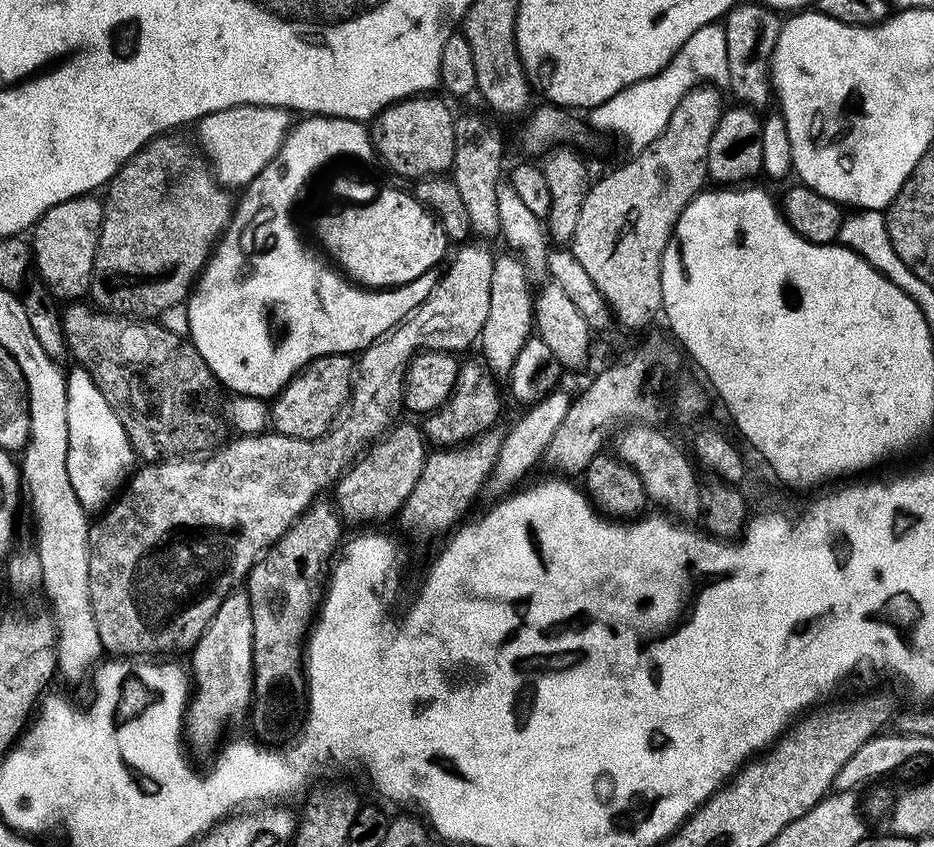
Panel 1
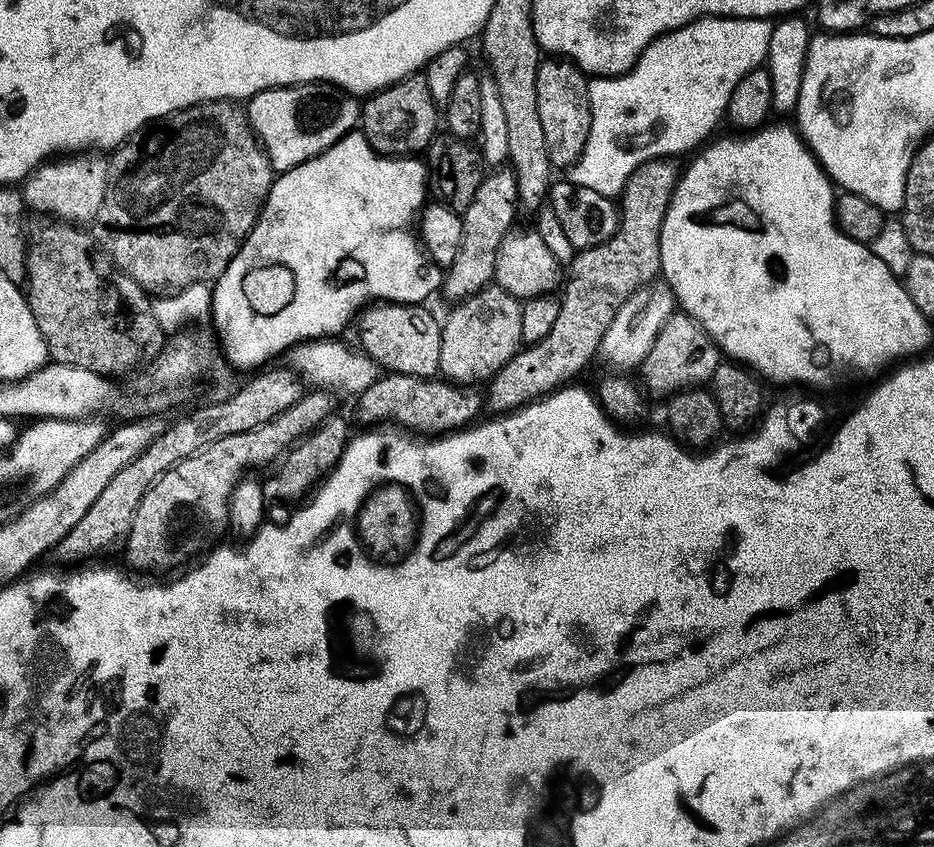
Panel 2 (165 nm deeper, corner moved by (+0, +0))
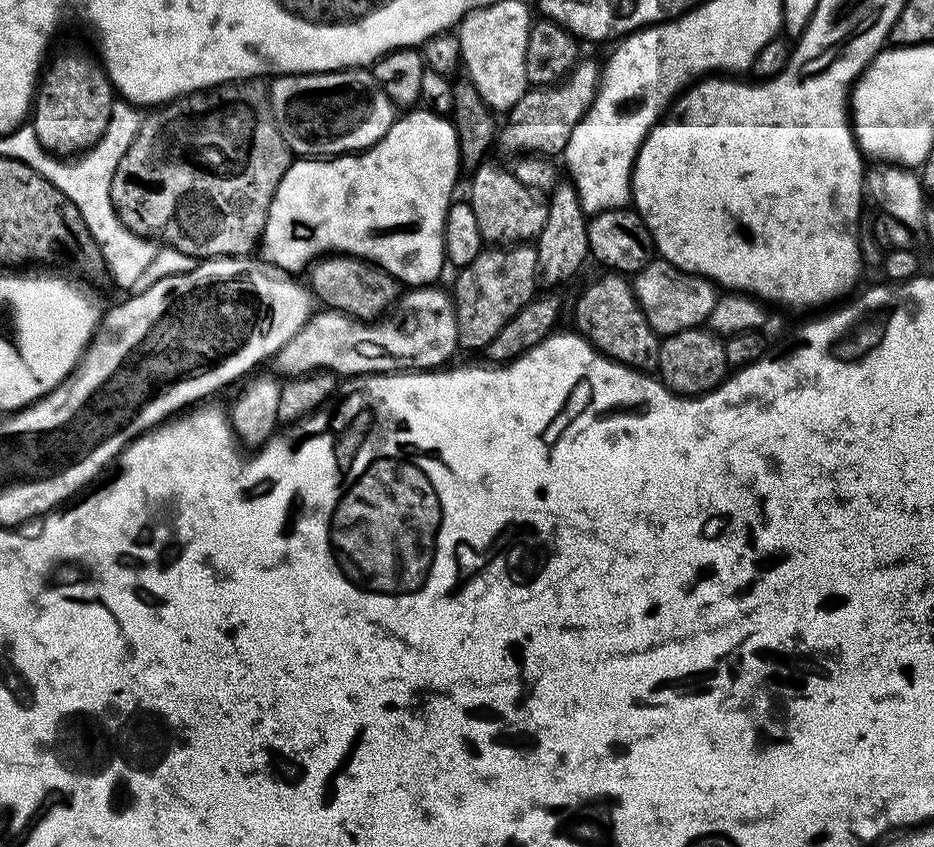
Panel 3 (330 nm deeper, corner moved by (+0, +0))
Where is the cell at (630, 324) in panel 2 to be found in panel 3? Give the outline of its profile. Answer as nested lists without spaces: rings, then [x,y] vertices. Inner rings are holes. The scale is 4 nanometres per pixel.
[[[663,258],[652,259],[646,267],[635,273],[632,285],[636,300],[651,328],[663,337],[705,323],[718,299],[718,290],[712,281],[683,272]]]

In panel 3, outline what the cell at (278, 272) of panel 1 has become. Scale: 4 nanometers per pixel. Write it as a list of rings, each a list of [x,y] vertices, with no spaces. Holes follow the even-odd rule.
[[[408,110],[390,126],[384,137],[370,148],[365,148],[355,154],[341,154],[331,158],[300,158],[286,170],[278,190],[274,194],[274,202],[270,202],[270,214],[266,218],[264,234],[258,245],[259,255],[264,263],[289,274],[300,274],[305,271],[317,258],[329,254],[343,254],[345,256],[361,256],[372,264],[386,270],[393,278],[404,286],[432,286],[446,268],[446,253],[444,250],[444,223],[448,217],[448,207],[454,202],[452,191],[456,188],[456,175],[462,172],[460,162],[460,143],[456,137],[456,128],[448,116],[440,116],[437,112],[427,110]]]

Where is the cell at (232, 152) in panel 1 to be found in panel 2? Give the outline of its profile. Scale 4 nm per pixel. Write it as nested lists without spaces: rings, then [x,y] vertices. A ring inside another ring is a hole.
[[[287,84],[284,88],[267,88],[254,94],[246,104],[248,124],[260,145],[268,153],[273,173],[290,171],[294,166],[322,154],[334,142],[353,131],[362,120],[362,104],[355,95],[349,94],[335,84]]]

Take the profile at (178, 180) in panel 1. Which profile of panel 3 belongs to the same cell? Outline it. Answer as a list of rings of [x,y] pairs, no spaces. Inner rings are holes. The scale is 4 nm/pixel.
[[[263,79],[233,80],[227,84],[216,84],[199,92],[189,92],[187,96],[177,96],[167,104],[157,107],[140,124],[136,137],[128,140],[129,149],[125,157],[114,171],[110,186],[110,198],[116,208],[117,215],[124,226],[137,235],[147,238],[165,236],[167,243],[186,255],[195,257],[197,261],[212,260],[216,256],[248,256],[257,251],[260,238],[264,234],[266,218],[270,214],[270,202],[274,202],[274,194],[286,174],[286,170],[294,162],[294,153],[278,130],[278,122],[274,118],[274,110],[270,106],[268,84]]]

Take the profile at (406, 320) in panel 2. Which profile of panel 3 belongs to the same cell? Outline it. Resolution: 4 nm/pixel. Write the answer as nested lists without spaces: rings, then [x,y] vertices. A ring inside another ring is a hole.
[[[329,254],[319,257],[307,269],[307,283],[317,301],[320,300],[325,309],[334,312],[344,312],[347,316],[357,316],[359,320],[373,321],[389,315],[395,309],[401,295],[402,285],[386,270],[361,256],[345,256]]]

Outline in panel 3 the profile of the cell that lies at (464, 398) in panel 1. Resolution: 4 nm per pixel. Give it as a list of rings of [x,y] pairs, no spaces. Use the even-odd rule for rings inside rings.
[[[516,242],[511,246],[488,246],[456,275],[456,321],[460,348],[487,349],[488,343],[498,338],[498,330],[529,304],[537,295],[538,258],[531,243]]]

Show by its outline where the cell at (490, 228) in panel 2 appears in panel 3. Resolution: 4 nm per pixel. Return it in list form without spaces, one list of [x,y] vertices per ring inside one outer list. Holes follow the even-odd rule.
[[[581,59],[572,67],[571,72],[563,80],[547,86],[532,86],[527,92],[518,98],[516,105],[507,113],[502,127],[498,132],[498,148],[504,152],[516,152],[515,154],[539,154],[549,158],[556,158],[563,153],[564,148],[570,142],[570,134],[574,134],[574,126],[588,113],[588,107],[596,97],[596,88],[600,85],[602,68],[599,63],[592,60]]]

